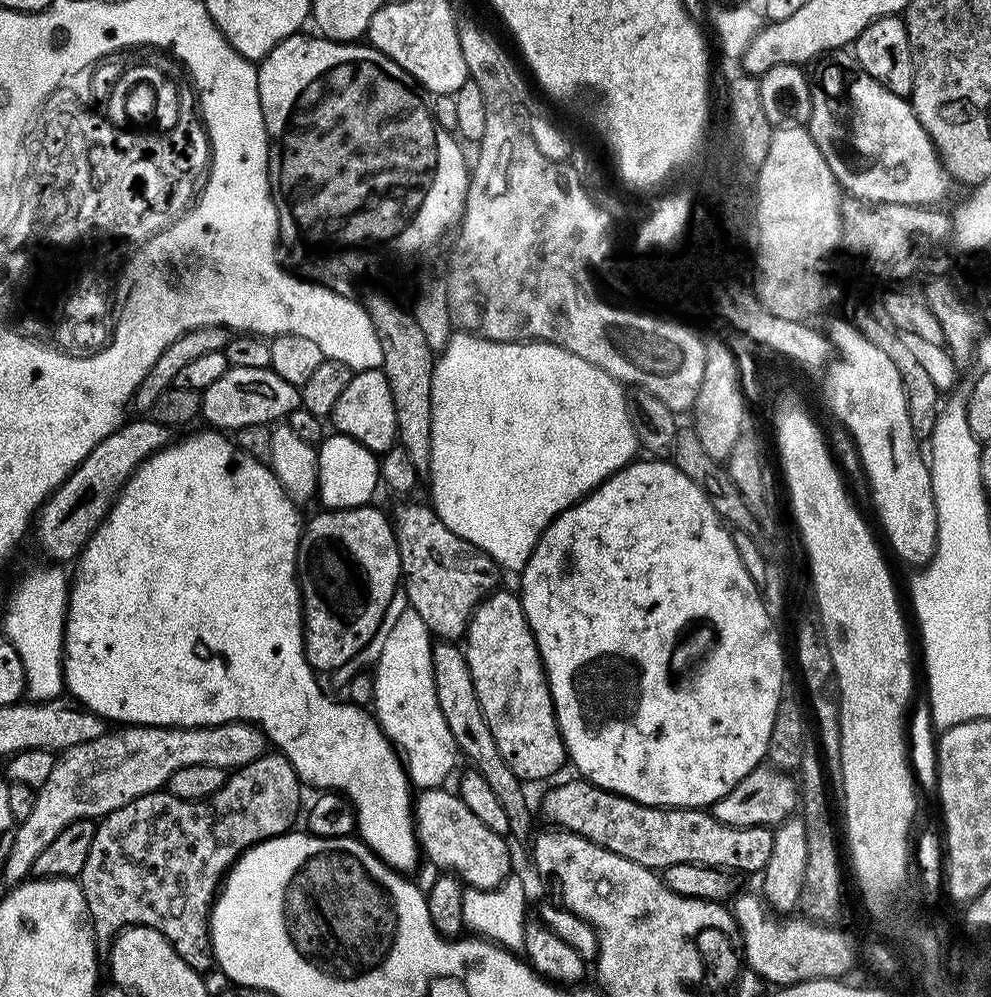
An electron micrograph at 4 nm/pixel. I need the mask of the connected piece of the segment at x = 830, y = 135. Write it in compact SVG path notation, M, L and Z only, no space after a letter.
M836 54L824 62L816 72L811 89L810 131L818 150L822 150L822 158L826 158L826 166L830 166L841 189L847 195L869 200L871 204L939 205L936 203L948 196L950 177L940 163L940 155L932 145L932 140L918 122L911 103L905 97L886 90L882 82L863 72L857 65L855 55Z

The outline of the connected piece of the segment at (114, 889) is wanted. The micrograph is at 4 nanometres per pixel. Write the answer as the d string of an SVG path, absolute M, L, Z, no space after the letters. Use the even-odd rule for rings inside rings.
M275 754L275 755L276 756L260 756L257 758L257 760L250 761L249 764L248 761L241 763L240 767L235 769L235 771L233 771L231 775L229 775L227 779L225 779L223 786L220 787L220 789L222 789L222 796L220 796L220 798L214 798L216 799L216 802L214 802L214 806L208 806L208 808L204 808L204 806L202 806L202 808L200 808L200 806L198 806L198 808L190 808L190 800L184 800L184 806L182 806L182 802L180 804L176 804L176 798L174 798L173 796L170 798L162 798L162 790L159 790L152 793L142 794L141 797L134 798L134 800L130 801L128 805L124 805L120 809L114 810L112 813L110 813L108 816L105 816L103 819L99 821L99 823L95 825L95 832L93 834L93 841L90 844L89 856L86 858L85 865L82 866L82 870L78 877L78 883L80 885L80 889L82 890L82 894L84 895L84 901L86 902L86 906L88 907L88 915L92 922L92 933L95 934L96 943L97 945L99 945L101 949L104 950L111 949L112 941L115 940L116 937L119 936L120 933L123 932L125 928L131 928L133 926L139 926L141 928L153 928L154 930L158 930L160 933L162 933L164 937L166 937L167 940L169 940L169 942L172 943L172 948L174 949L174 951L179 956L181 956L181 958L183 958L183 960L187 962L190 967L196 969L197 972L204 974L207 973L209 969L213 967L214 960L213 957L210 955L210 933L208 931L208 917L212 911L212 905L215 904L216 902L218 889L221 887L224 877L228 875L229 868L231 868L232 865L236 863L237 859L243 856L244 853L247 852L248 849L252 847L252 845L258 844L262 840L269 840L270 838L274 838L275 836L285 835L285 833L287 833L289 829L291 829L293 825L295 825L292 823L295 822L296 815L298 815L299 812L301 815L302 812L302 804L300 808L300 788L302 789L302 781L300 777L297 776L296 771L292 769L292 763L290 763L288 759L284 757L284 755L282 754ZM166 804L172 804L172 806L176 808L176 810L174 810L174 808L170 808L170 812L168 812L170 816L166 816L166 814L164 814L164 808L162 808L162 806L166 806ZM160 812L162 812L162 816L166 816L166 822L164 822L164 828L162 828L162 830L160 830L160 826L158 826L158 824L160 824L160 822L158 822L158 818L160 818ZM194 826L198 828L198 836L190 836L190 834L192 834L192 828L194 828Z

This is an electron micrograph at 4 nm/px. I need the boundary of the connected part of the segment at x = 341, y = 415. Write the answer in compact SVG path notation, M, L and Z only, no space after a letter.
M371 368L370 370L353 373L350 385L342 392L334 404L334 410L328 417L335 433L352 437L377 454L383 454L397 443L397 419L394 411L393 394L390 384L386 381L383 369Z

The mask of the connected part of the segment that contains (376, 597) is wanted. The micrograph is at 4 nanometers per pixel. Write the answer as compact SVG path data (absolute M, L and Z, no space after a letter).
M365 506L362 508L341 508L337 507L336 512L320 512L312 521L307 521L300 537L298 554L296 555L296 580L300 584L300 604L304 607L304 653L308 659L308 665L321 673L332 672L335 668L340 668L343 664L348 664L372 639L376 636L376 631L380 628L380 623L384 620L384 615L388 612L388 607L392 604L392 595L398 592L402 584L400 574L400 555L398 554L398 542L396 541L396 530L393 521L377 506Z

